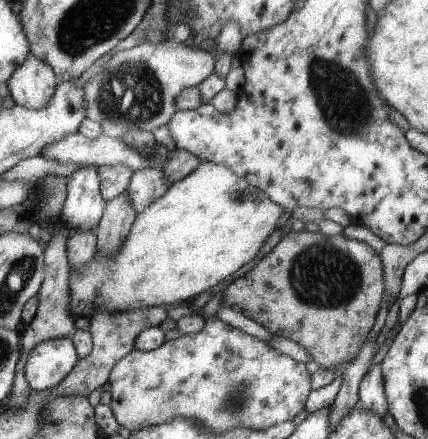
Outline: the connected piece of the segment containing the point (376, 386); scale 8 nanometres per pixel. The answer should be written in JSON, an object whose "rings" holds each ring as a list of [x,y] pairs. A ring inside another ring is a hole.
{"rings":[[[378,364],[365,373],[359,383],[359,406],[382,419],[389,411],[384,380],[381,364]]]}

